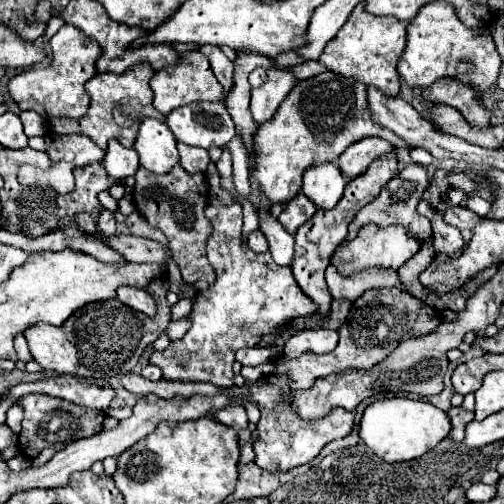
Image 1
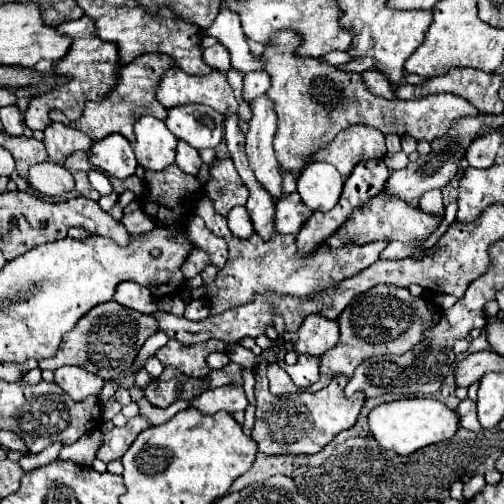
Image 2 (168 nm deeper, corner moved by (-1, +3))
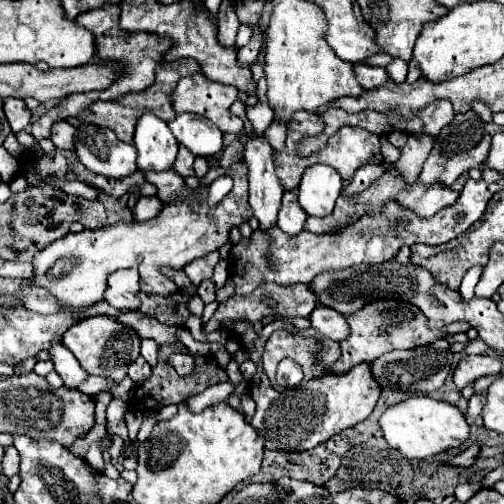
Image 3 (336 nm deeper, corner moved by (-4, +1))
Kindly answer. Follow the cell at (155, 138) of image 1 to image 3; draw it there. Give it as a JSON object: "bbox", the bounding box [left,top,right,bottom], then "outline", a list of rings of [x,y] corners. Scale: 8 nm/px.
{"bbox":[134,113,178,171],"outline":[[[144,113],[136,123],[134,147],[138,149],[138,169],[140,171],[164,171],[170,169],[176,153],[178,141],[174,139],[168,125],[152,113]]]}

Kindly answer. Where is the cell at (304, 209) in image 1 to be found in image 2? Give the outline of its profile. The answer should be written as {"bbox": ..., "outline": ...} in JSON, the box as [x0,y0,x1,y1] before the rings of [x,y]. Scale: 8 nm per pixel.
{"bbox":[275,193,311,233],"outline":[[[297,193],[283,195],[275,205],[275,229],[277,233],[297,233],[301,225],[311,217],[311,209],[305,207]]]}

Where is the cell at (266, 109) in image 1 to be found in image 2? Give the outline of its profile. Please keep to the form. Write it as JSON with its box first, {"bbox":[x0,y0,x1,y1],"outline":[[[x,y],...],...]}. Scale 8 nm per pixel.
{"bbox":[247,95,281,197],"outline":[[[259,95],[251,101],[251,121],[247,123],[247,145],[249,167],[257,181],[275,197],[281,197],[281,173],[273,151],[273,137],[277,131],[277,113],[273,101],[267,95]]]}

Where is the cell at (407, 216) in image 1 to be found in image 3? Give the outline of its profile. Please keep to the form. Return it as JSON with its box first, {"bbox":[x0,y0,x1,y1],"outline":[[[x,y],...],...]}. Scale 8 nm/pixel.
{"bbox":[420,111,502,185],"outline":[[[468,111],[468,113],[460,113],[456,115],[442,131],[440,135],[436,137],[436,145],[434,149],[430,151],[424,167],[422,167],[422,173],[420,173],[420,179],[424,183],[432,183],[432,181],[440,181],[444,185],[452,185],[464,171],[470,171],[472,167],[480,167],[490,151],[490,141],[492,141],[492,135],[496,135],[502,127],[496,125],[496,123],[484,123],[474,111]]]}

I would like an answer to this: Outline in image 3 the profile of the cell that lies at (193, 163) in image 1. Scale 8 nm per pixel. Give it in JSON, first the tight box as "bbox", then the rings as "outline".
{"bbox":[174,145,194,177],"outline":[[[180,145],[178,157],[176,157],[176,161],[174,161],[174,171],[176,171],[180,177],[190,177],[190,175],[194,175],[192,163],[194,163],[194,155],[192,155],[184,145]]]}

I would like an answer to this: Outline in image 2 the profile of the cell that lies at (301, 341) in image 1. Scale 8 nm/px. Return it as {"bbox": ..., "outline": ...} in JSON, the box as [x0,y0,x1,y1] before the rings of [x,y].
{"bbox":[295,315,339,357],"outline":[[[309,315],[299,331],[299,339],[295,343],[297,355],[313,355],[321,357],[325,351],[333,349],[339,339],[339,327],[335,321],[325,319],[323,315]]]}

